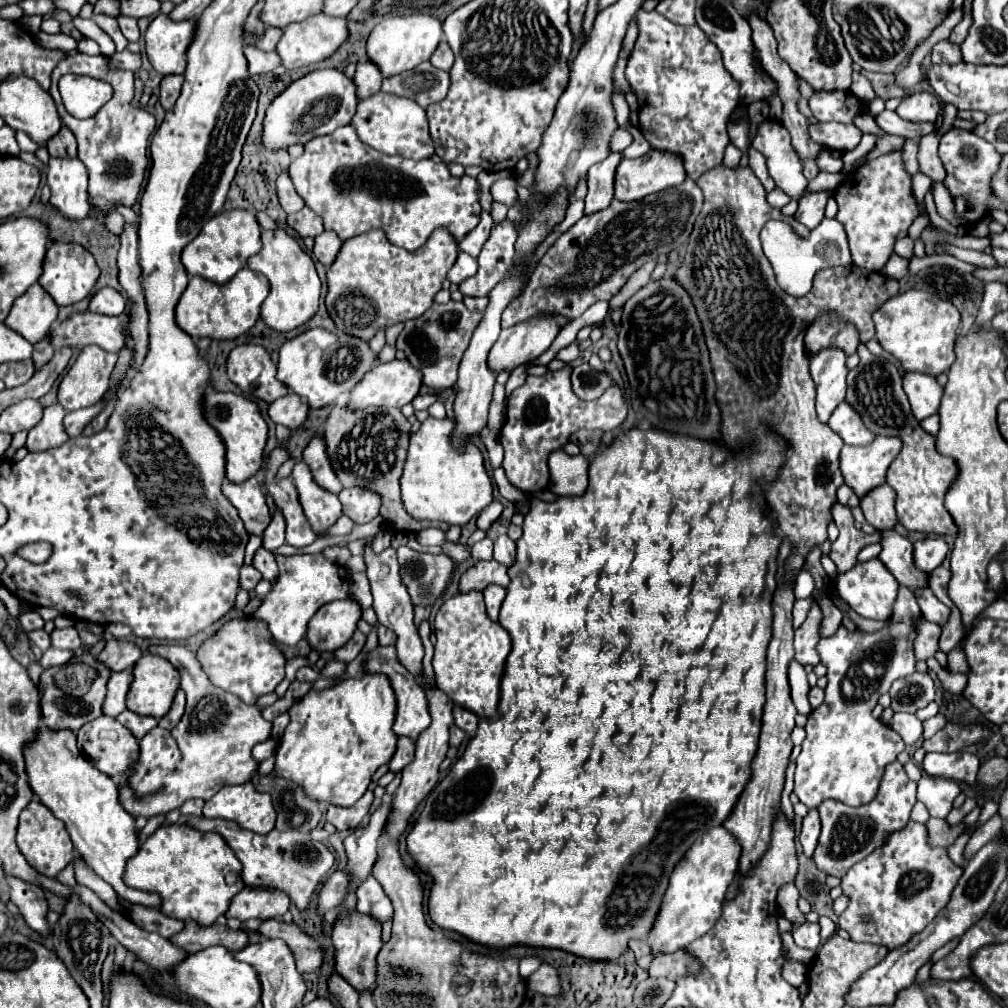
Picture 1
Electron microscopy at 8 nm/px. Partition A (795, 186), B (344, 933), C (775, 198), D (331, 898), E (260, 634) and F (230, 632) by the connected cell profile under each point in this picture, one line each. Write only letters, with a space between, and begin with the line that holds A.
A
B
C
D
E F

